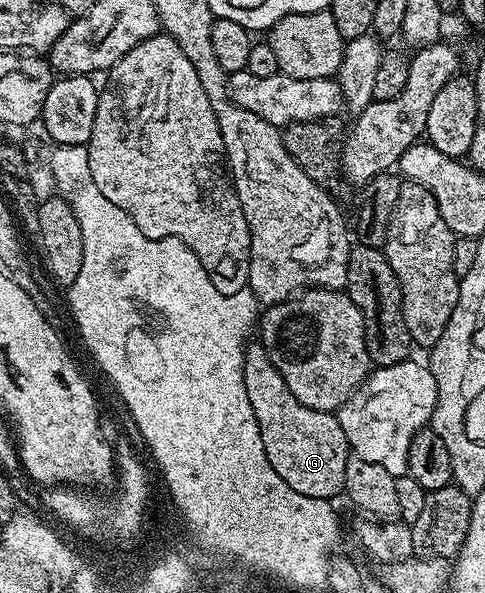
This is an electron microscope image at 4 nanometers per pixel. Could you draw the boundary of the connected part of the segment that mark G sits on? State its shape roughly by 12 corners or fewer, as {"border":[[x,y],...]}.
{"border":[[261,343],[245,392],[265,455],[301,495],[344,492],[335,413],[305,407]]}

